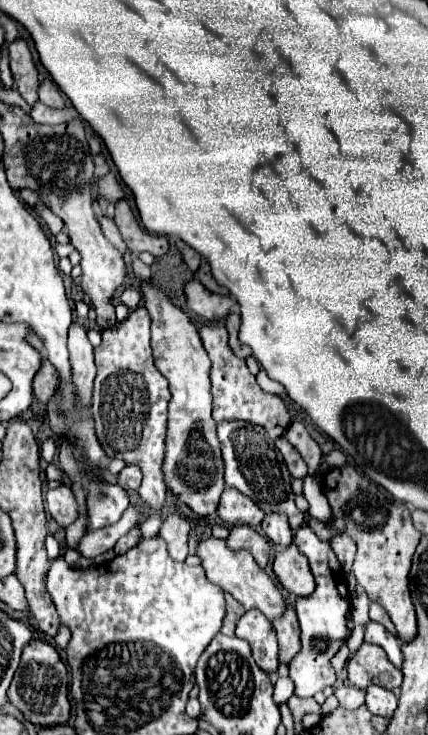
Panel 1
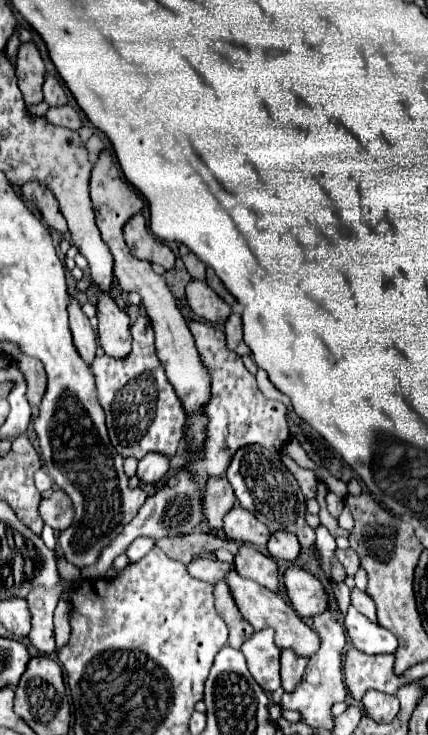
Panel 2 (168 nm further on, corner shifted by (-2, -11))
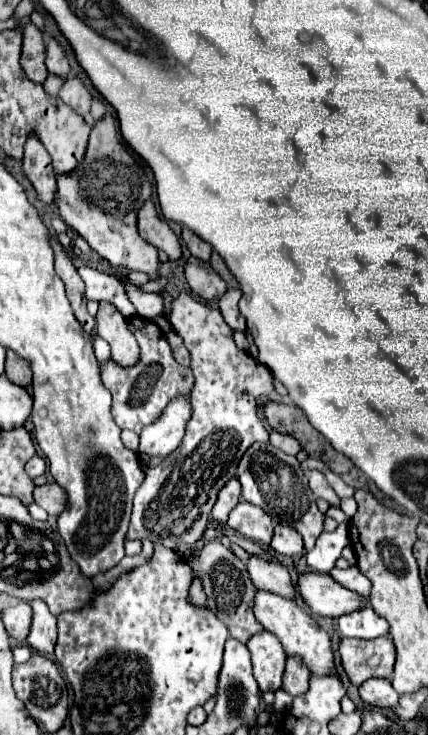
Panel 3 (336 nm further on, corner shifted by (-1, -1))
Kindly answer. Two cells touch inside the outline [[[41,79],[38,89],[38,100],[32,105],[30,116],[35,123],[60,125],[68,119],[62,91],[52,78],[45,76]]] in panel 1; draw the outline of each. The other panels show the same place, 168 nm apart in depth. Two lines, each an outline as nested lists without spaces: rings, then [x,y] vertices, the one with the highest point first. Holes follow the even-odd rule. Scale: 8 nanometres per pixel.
[[[45,76],[46,79],[41,79],[38,89],[38,101],[47,105],[47,107],[52,107],[53,109],[64,110],[65,101],[63,100],[62,91],[60,87],[57,86],[52,78]]]
[[[38,100],[35,102],[35,105],[32,105],[32,111],[30,112],[30,116],[35,123],[49,124],[51,126],[66,122],[68,115],[65,116],[65,114],[68,114],[67,110],[47,107],[47,105]]]

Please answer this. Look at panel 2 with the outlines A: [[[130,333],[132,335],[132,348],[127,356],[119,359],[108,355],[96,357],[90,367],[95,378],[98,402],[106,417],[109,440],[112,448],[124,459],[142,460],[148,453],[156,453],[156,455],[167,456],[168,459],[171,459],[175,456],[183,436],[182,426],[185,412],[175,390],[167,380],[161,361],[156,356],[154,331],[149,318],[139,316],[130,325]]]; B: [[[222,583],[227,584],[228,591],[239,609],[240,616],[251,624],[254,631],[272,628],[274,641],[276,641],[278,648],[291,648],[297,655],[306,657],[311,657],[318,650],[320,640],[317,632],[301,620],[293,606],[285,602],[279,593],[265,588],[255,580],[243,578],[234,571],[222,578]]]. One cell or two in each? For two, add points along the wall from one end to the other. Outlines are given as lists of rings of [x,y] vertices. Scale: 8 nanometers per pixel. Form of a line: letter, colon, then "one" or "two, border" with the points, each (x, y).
A: one
B: one

